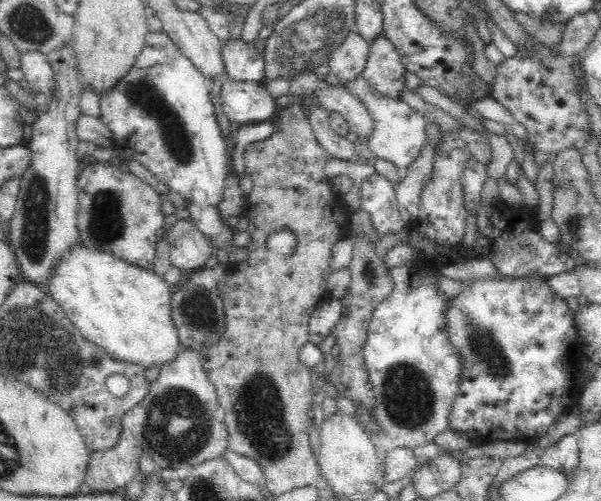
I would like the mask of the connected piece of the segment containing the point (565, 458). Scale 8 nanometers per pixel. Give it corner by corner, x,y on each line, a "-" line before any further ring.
575,434
565,435
539,454
541,465
570,474
579,462
578,438

